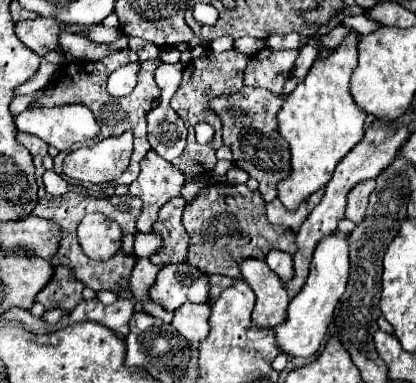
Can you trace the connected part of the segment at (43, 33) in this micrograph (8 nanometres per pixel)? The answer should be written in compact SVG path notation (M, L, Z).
M34 18L16 22L16 34L20 40L38 56L54 50L58 46L58 22L46 18Z

